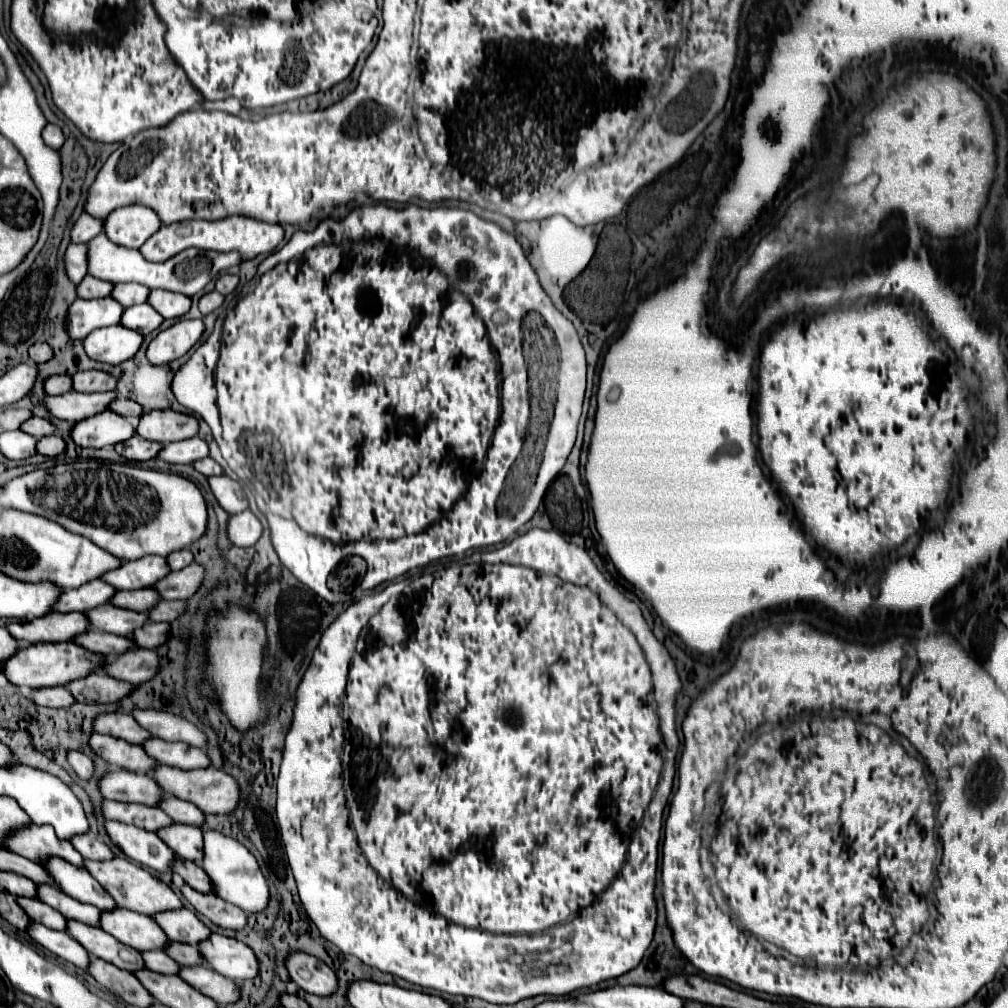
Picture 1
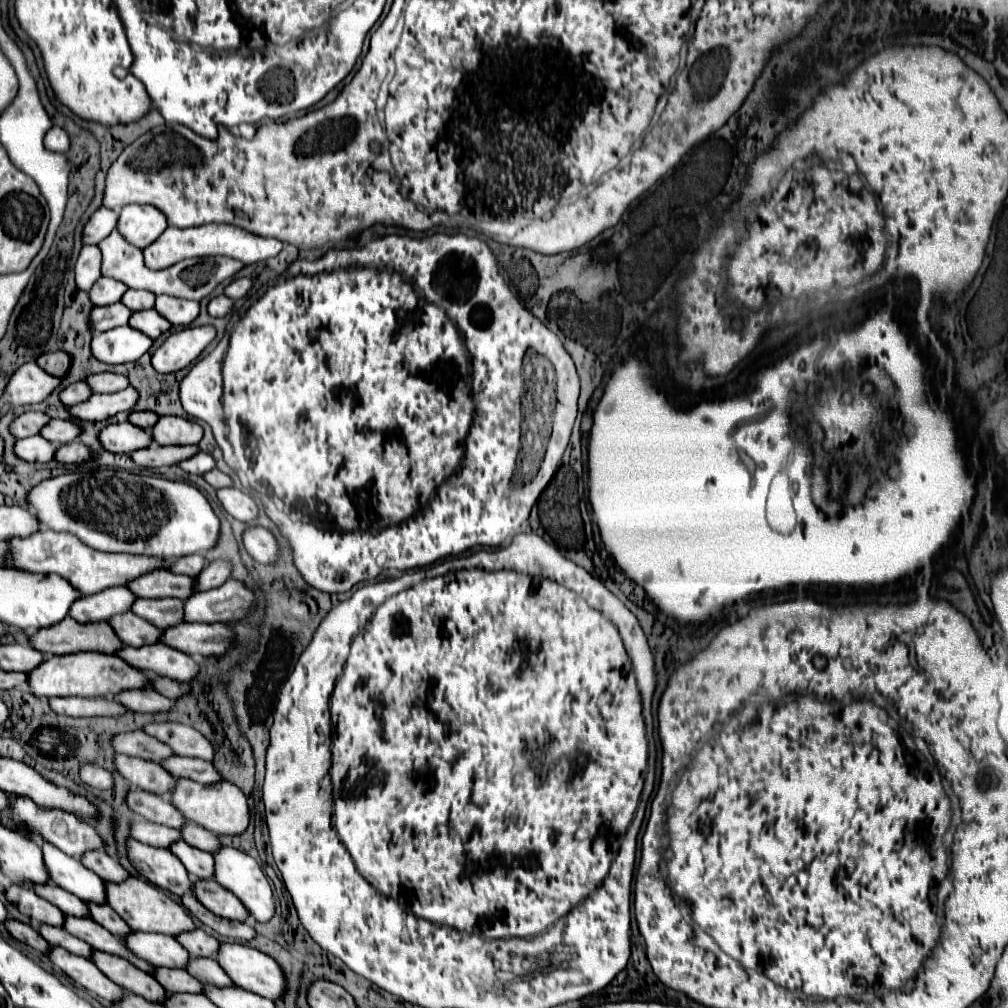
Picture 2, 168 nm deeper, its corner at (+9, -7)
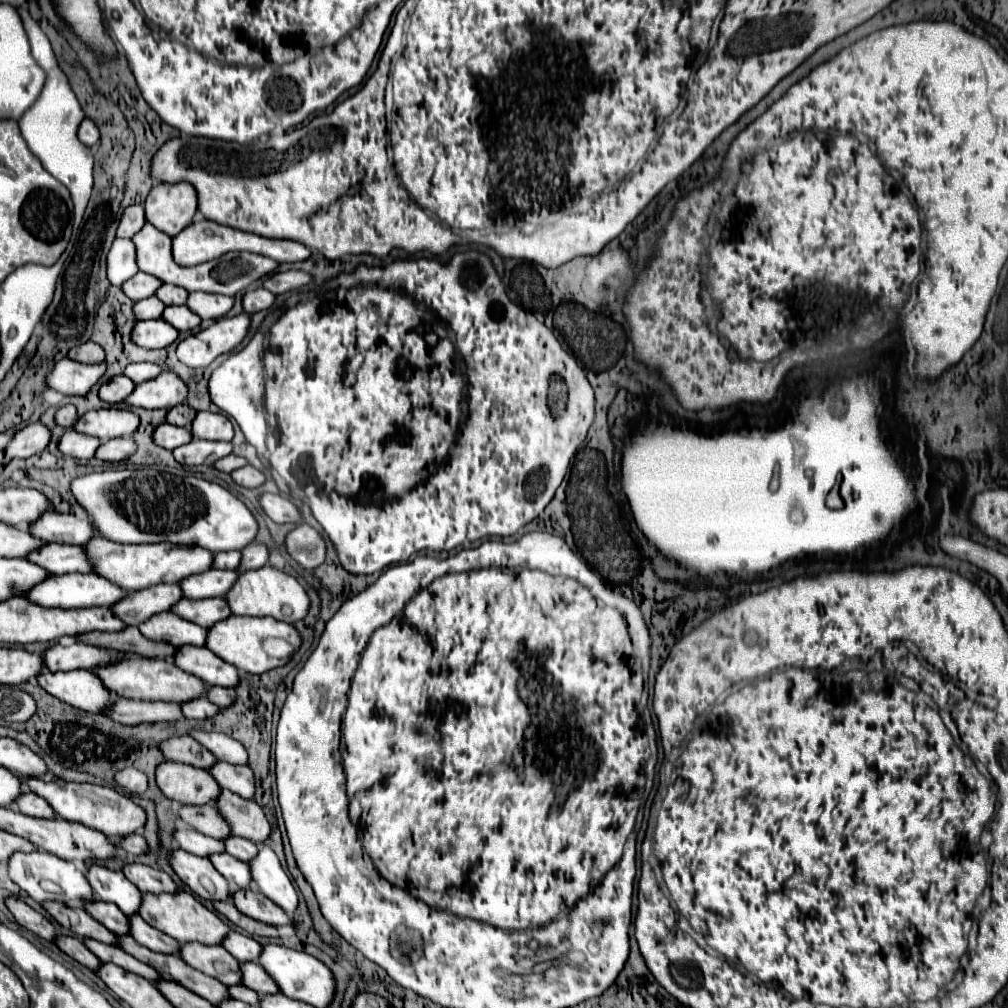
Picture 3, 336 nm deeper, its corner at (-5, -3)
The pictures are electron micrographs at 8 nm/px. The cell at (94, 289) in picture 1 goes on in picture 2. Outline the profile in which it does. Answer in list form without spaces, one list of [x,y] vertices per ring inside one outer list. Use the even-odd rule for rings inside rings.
[[[98,279],[92,289],[88,291],[90,299],[94,305],[110,305],[110,303],[116,303],[120,301],[120,297],[124,295],[128,287],[120,281],[114,281],[114,279]]]

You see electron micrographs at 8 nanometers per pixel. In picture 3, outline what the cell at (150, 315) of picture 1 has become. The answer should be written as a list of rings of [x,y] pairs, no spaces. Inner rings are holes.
[[[178,305],[178,307],[166,307],[162,319],[166,319],[170,325],[174,325],[178,331],[190,331],[190,329],[196,329],[202,319],[192,313],[186,305]]]

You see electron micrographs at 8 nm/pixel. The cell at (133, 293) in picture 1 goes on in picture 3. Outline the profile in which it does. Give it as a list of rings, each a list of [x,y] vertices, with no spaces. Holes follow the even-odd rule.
[[[162,285],[156,291],[156,297],[160,301],[164,301],[166,305],[184,305],[188,299],[188,291],[182,287],[176,287],[176,285]]]

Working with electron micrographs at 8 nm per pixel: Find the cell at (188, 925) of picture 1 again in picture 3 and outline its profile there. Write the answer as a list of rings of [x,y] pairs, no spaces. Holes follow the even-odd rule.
[[[236,931],[228,933],[228,937],[224,939],[224,949],[228,949],[240,963],[258,961],[258,955],[262,953],[262,945],[258,941]]]

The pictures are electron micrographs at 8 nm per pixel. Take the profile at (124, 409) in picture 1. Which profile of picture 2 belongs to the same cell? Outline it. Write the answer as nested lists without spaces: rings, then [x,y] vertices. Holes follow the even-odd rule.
[[[130,411],[128,421],[138,425],[138,427],[142,427],[142,429],[148,429],[158,421],[158,415],[152,413],[152,411]]]

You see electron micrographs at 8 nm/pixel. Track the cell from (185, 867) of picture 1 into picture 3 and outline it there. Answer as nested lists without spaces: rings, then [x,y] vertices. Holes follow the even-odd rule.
[[[256,889],[252,891],[236,891],[234,893],[234,905],[238,907],[238,911],[242,911],[244,915],[258,919],[262,923],[268,925],[294,925],[294,921],[274,903],[270,901],[266,895],[258,893]]]

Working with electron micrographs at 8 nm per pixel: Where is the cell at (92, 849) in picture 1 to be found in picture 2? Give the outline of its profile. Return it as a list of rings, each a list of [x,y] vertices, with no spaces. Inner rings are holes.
[[[86,851],[82,855],[84,867],[92,869],[96,875],[100,875],[104,881],[124,881],[128,877],[128,871],[112,857],[108,857],[104,851]]]

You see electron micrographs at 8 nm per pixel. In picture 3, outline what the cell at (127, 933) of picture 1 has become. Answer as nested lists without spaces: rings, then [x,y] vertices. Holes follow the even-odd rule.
[[[184,943],[180,957],[194,969],[216,977],[224,985],[240,985],[242,971],[238,971],[240,961],[234,959],[224,947],[210,947],[200,943]]]

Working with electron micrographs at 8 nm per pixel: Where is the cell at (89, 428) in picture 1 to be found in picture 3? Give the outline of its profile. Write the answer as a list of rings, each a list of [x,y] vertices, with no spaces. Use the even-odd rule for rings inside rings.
[[[164,423],[160,425],[156,431],[154,431],[154,441],[168,449],[168,451],[174,451],[176,447],[182,447],[186,443],[192,441],[192,431],[186,429],[186,427],[178,427],[178,425],[170,425],[170,423]]]

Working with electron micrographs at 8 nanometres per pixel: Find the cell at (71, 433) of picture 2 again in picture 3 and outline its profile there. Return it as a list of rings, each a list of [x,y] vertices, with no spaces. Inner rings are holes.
[[[116,407],[88,411],[74,423],[76,431],[100,437],[102,441],[122,435],[134,435],[138,427],[140,427],[140,417],[134,411],[116,409]]]

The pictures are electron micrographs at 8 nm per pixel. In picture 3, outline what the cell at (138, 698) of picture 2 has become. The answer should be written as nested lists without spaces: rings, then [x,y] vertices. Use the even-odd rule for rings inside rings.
[[[202,697],[202,699],[182,703],[182,711],[188,719],[210,719],[220,711],[220,707],[214,705],[212,701],[208,701],[206,697]]]

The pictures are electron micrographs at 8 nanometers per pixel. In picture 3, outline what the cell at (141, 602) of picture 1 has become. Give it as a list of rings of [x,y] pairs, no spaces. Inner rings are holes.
[[[224,597],[218,599],[182,599],[172,609],[176,615],[210,629],[214,623],[232,615]]]

